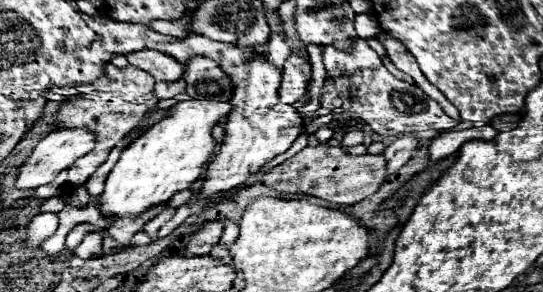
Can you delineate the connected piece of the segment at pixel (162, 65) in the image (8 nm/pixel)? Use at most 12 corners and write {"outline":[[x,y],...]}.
{"outline":[[156,50],[128,52],[132,66],[176,82],[184,66]]}

